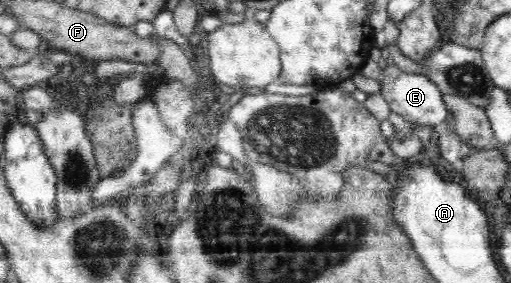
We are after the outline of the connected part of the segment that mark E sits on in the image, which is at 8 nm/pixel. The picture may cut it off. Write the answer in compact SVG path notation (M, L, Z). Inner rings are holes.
M370 59L365 62L360 73L365 75L365 77L377 80L381 84L380 94L390 105L391 111L402 115L405 120L411 122L414 126L430 125L440 128L446 121L449 110L443 103L442 95L444 93L425 75L403 72L390 61L381 70L377 63Z

